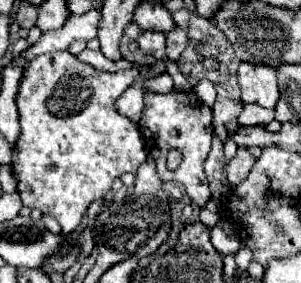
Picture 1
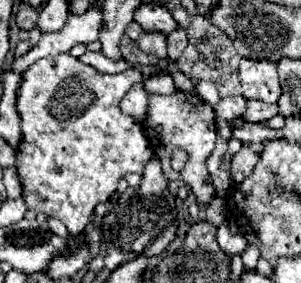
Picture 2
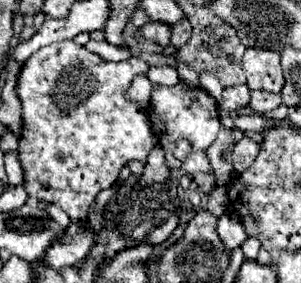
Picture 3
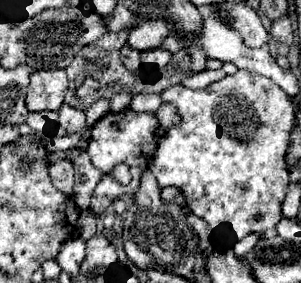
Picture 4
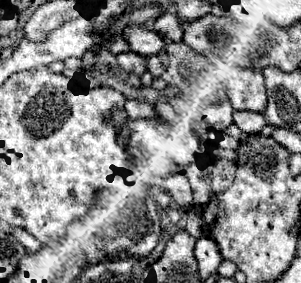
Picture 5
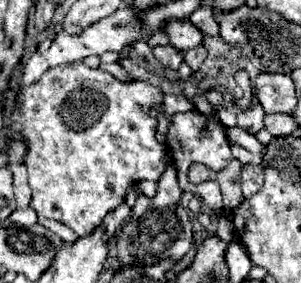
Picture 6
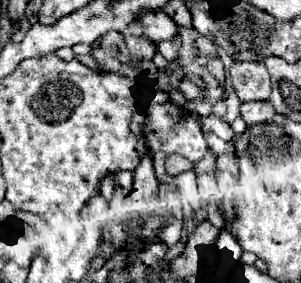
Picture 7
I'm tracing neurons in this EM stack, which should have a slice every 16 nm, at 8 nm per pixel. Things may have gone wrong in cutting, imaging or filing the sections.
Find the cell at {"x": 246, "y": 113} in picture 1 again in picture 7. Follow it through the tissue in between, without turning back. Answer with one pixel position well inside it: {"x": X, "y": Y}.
{"x": 254, "y": 112}

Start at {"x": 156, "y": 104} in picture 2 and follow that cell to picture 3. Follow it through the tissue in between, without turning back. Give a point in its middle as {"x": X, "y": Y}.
{"x": 177, "y": 112}

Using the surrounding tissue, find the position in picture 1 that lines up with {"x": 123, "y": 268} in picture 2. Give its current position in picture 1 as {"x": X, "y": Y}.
{"x": 115, "y": 267}

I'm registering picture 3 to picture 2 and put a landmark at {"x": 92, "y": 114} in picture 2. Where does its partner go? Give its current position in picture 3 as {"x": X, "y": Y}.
{"x": 95, "y": 102}

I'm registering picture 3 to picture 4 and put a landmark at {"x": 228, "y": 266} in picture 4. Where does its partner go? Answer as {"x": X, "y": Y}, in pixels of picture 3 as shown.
{"x": 73, "y": 237}

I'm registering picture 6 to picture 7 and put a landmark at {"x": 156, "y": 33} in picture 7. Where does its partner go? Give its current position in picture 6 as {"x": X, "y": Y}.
{"x": 182, "y": 43}

